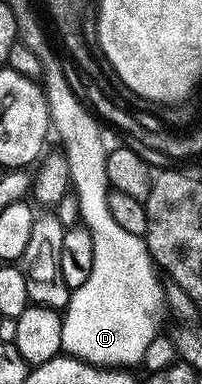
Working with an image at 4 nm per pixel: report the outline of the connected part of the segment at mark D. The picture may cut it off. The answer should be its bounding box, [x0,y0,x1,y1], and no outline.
[45,67,169,366]

